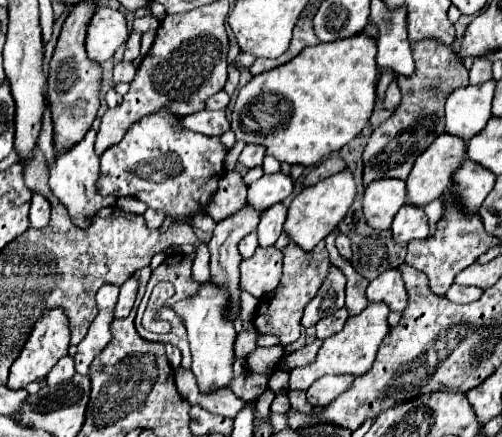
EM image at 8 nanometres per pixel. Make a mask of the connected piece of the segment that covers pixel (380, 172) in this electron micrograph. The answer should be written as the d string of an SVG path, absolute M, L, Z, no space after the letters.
M424 38L420 42L412 42L412 54L416 62L414 74L394 74L402 92L402 104L372 132L364 148L364 184L370 184L376 178L406 180L418 154L422 154L422 150L426 150L426 146L430 146L430 142L444 132L446 98L456 88L468 86L468 70L452 44L438 42L436 38Z

